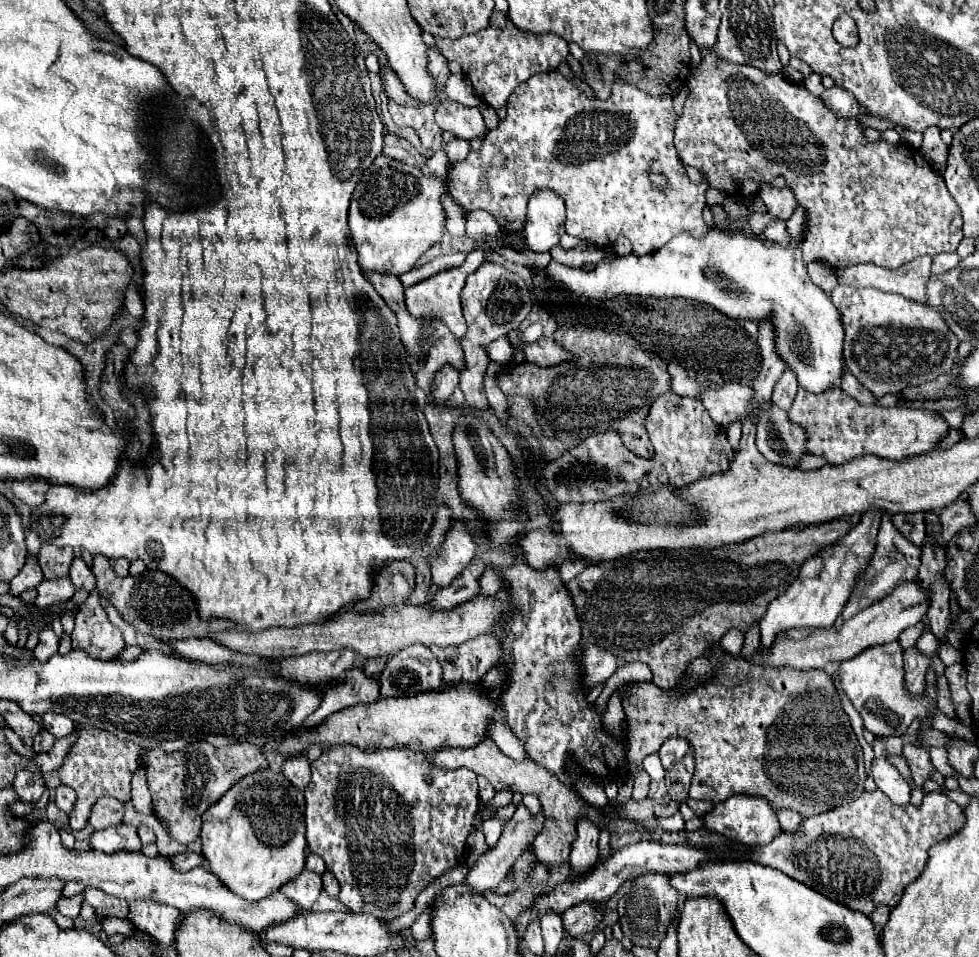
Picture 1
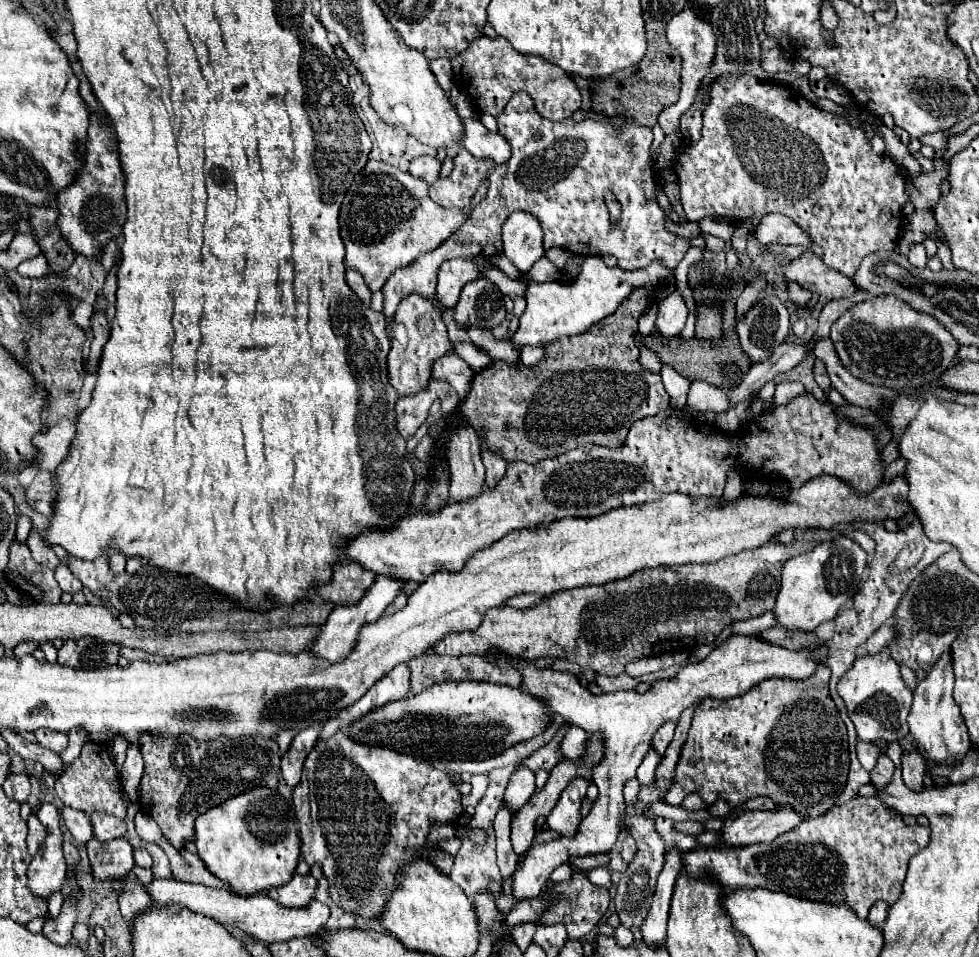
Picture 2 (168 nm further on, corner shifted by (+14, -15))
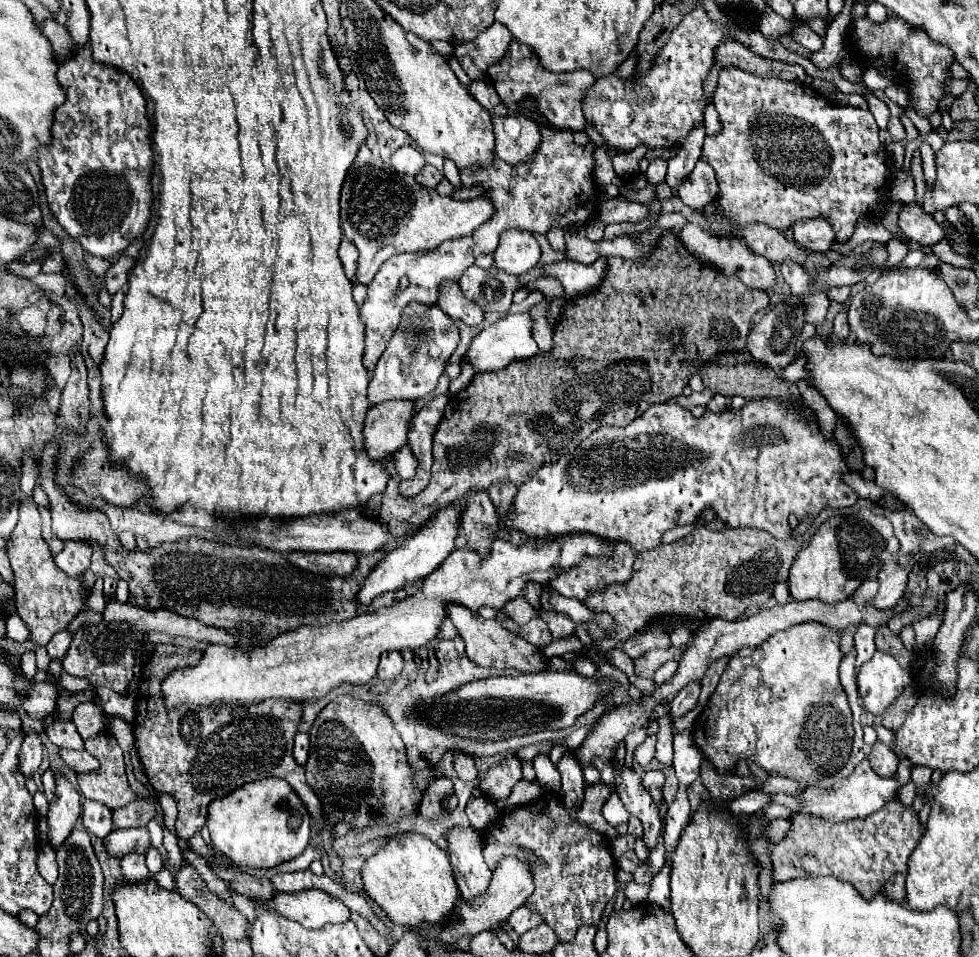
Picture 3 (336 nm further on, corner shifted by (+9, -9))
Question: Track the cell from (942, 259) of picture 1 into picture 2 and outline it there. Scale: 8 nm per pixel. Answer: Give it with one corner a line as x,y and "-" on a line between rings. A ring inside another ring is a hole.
912,243
912,245
910,245
908,261
910,261
914,267
920,267
920,269
926,267
926,251
924,251
924,245
922,245
922,243

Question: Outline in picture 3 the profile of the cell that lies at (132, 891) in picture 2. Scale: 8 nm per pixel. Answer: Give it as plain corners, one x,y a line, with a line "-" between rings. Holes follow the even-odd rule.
129,853
129,857
121,859
121,869
123,869
123,879
129,881
129,885
145,883
149,879
149,871
147,871
143,855

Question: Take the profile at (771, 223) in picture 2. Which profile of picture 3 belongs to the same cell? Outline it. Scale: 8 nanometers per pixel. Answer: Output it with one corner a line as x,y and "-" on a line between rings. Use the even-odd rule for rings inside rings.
825,219
797,221
791,225
791,231
797,243
803,243
811,251
819,251
819,253
829,251
831,243
835,241
835,233

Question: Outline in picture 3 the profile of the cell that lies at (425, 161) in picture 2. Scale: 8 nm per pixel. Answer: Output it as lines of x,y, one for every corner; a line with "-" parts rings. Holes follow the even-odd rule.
405,145
405,147
397,149
397,153
391,159
391,165
399,173
407,173
407,175
415,177
417,173
421,173
421,169
427,165
427,161
419,149
415,149
413,145

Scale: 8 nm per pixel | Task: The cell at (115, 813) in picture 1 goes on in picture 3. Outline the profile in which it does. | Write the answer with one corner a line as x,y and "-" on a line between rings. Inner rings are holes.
135,799
133,803
113,811
113,827
127,829
127,827
145,827
155,815
155,807
147,799

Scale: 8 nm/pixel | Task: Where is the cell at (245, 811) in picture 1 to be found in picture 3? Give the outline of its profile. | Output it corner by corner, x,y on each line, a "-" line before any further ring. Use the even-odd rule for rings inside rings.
261,779
209,805
211,841
231,863
251,869
273,869
305,851
311,837
311,817
291,785
281,779

